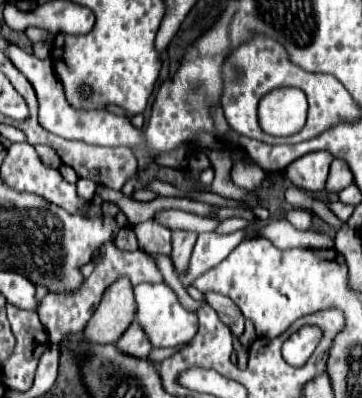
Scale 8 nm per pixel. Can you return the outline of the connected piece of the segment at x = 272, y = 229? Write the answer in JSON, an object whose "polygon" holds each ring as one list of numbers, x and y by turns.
{"polygon":[[287,220,269,222,263,228,253,228,253,232,263,234,277,248,293,248,293,246,309,246,309,248,331,248,335,242,325,234,311,230,297,230]]}

